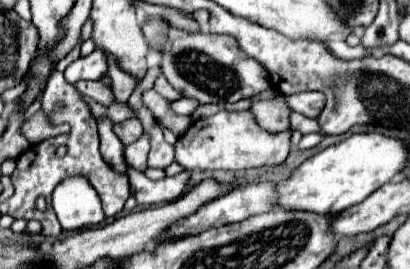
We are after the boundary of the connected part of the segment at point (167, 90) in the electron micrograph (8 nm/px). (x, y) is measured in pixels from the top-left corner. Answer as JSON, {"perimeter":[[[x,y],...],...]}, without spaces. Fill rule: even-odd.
{"perimeter":[[[161,76],[161,78],[155,80],[155,90],[157,90],[161,96],[167,96],[167,98],[171,98],[171,100],[179,100],[179,98],[183,96],[181,90],[173,90],[173,86],[167,82],[165,76]]]}

